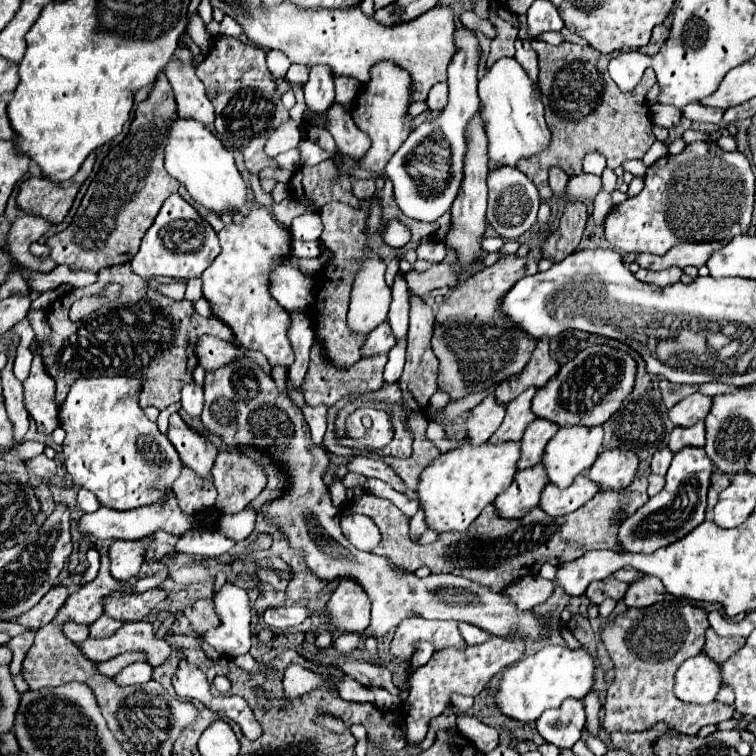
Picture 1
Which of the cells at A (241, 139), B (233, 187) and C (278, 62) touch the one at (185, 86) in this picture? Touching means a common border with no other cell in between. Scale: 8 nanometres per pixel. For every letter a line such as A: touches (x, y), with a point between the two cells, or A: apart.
A: touches (204, 89)
B: touches (191, 118)
C: apart

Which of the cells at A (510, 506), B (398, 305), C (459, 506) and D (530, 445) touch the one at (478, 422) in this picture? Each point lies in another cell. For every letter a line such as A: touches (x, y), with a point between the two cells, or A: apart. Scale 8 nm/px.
A: apart
B: apart
C: touches (474, 443)
D: apart

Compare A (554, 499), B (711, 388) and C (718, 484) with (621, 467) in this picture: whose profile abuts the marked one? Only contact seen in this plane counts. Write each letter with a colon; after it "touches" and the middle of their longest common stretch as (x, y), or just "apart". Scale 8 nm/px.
A: touches (593, 481)
B: apart
C: apart

